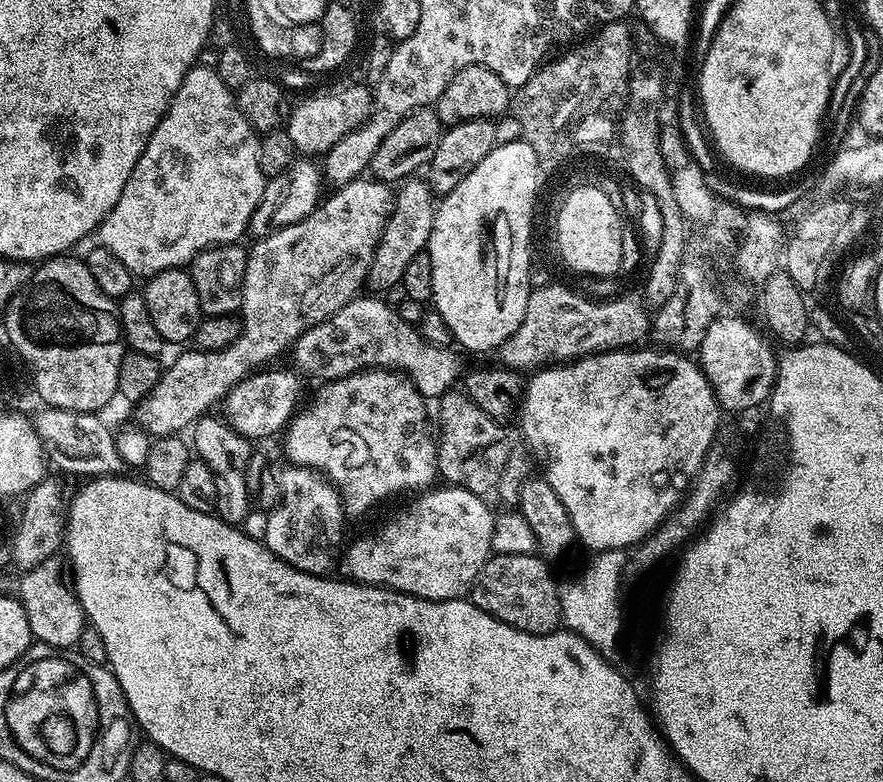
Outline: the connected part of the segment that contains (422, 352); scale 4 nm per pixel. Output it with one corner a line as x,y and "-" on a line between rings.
357,295
333,316
318,322
318,326
306,330
298,337
290,352
297,373
305,372
320,380
316,382
327,382
343,376
353,376
356,372
369,368
399,370
425,398
443,396
455,385
452,383
456,379
456,383
461,379
465,368
460,361
461,353
455,347
431,344
421,335
419,327
407,324
399,317
392,304
383,304
380,301
383,299
364,295

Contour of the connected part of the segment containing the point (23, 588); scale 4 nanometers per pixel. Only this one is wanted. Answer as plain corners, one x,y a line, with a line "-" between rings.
59,555
51,556
46,562
27,569
18,580
18,599
26,610
28,625
33,637
39,643
48,644
52,648
72,650
79,645
80,635
86,627
84,607
76,596
76,589
70,583
66,564

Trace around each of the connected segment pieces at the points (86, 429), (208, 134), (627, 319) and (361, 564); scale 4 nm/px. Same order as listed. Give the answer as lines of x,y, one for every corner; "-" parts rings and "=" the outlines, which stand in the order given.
44,408
35,418
36,432
44,444
47,457
62,470
72,474
80,474
83,478
95,478
97,476
121,476
127,473
128,467
118,453
115,431
109,429
107,424
97,413
66,411
64,408
=
193,66
186,74
186,78
182,78
182,86
178,86
174,98
168,104
164,115
160,117
158,126
148,135
146,150
142,150
142,154
122,190
122,198
118,198
118,202
112,207
112,211
104,217
98,229
99,247
110,250
110,254
114,254
114,258
120,259
122,266
126,266
126,270
130,270
133,277
136,278
140,278
140,276
141,278
147,278
158,274
162,270
170,270
171,268
184,268
191,265
192,259
199,252
205,252
207,248
215,248
218,244
237,243
241,239
239,236
248,232
248,219
254,214
254,210
264,193
266,177
262,174
262,166
258,166
260,136
256,129
252,127
250,121
242,114
233,89
228,88
226,82
222,82
222,78
218,78
215,67
200,67
=
552,282
545,283
543,288
532,288
524,321
498,349
499,363
513,370
539,370
581,360
584,356
597,356
600,352
631,349
650,332
650,316
644,313
645,305
641,304
632,300
608,300
605,304
595,304
=
451,486
441,487
427,491
419,495
418,499
410,508
406,509
397,520
392,520
380,533
377,534
373,540
356,540
352,545
347,545
346,551
342,556
342,568
345,568
347,575
353,581
361,584
374,584
383,586
385,588
392,588
395,592
405,592
411,596
417,596
423,600
462,600
465,599
472,591
472,583
478,578
478,574
482,570
482,566
488,561
488,557
493,555
492,550
492,535
494,534
494,526
496,521
494,519
494,512
488,508
488,503
483,497
473,494
473,492
466,491
465,488
454,488

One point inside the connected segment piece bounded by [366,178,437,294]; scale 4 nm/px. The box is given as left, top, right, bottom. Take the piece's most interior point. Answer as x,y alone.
407,233

